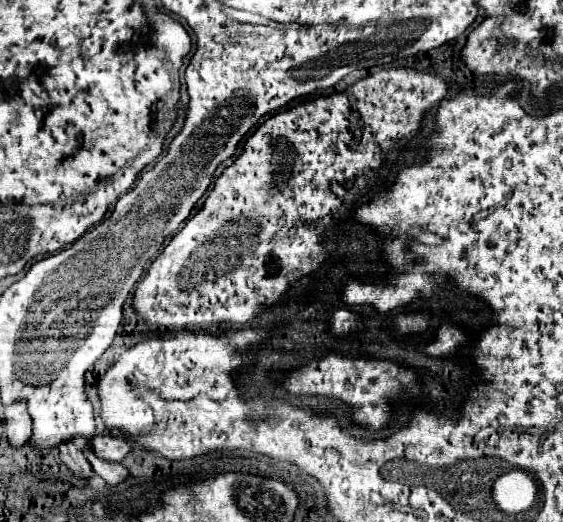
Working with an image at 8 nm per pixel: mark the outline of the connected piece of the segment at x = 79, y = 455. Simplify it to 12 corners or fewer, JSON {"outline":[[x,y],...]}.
{"outline":[[73,440],[57,448],[63,460],[77,476],[89,478],[85,452]]}

